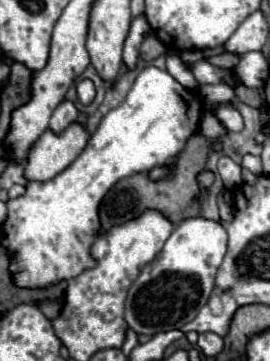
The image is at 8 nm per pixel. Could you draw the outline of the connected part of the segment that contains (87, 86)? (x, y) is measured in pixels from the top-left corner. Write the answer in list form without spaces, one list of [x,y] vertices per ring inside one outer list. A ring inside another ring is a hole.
[[[80,79],[76,83],[76,95],[78,95],[78,101],[82,105],[90,105],[96,97],[96,89],[94,89],[94,83],[90,79]]]

